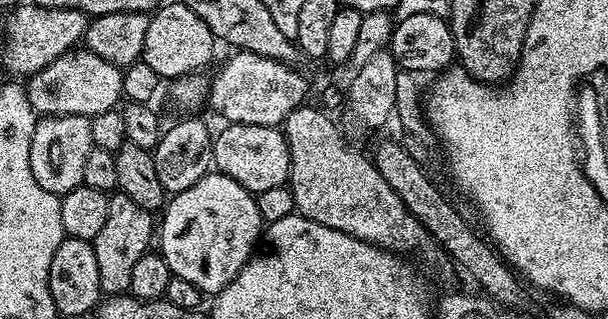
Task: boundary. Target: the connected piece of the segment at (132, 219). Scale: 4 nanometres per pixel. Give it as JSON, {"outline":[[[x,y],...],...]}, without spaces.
{"outline":[[[119,193],[113,194],[108,200],[106,225],[102,225],[102,233],[98,233],[98,237],[92,243],[94,253],[98,257],[100,289],[105,296],[122,295],[128,291],[134,265],[138,262],[138,257],[149,254],[148,242],[151,239],[153,242],[153,212],[134,205],[134,201],[130,201],[130,197]]]}

